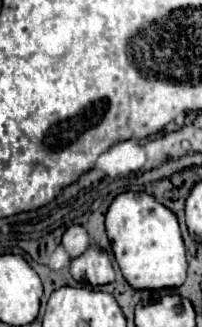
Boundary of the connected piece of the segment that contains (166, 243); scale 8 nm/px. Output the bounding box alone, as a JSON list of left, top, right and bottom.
[106,193,186,289]

